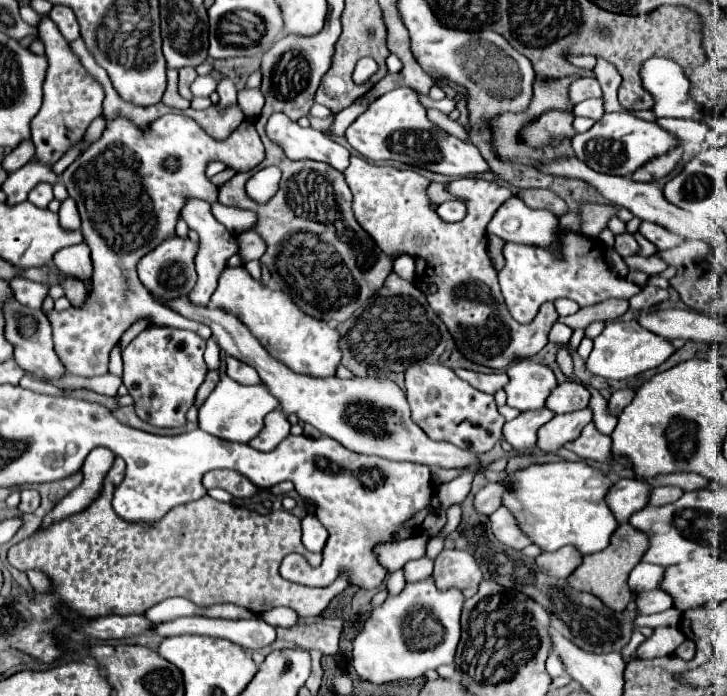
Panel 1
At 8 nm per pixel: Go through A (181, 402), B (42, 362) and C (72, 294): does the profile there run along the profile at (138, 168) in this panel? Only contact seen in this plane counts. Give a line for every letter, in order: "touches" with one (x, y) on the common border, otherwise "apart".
A: touches (179, 328)
B: touches (54, 345)
C: touches (83, 301)

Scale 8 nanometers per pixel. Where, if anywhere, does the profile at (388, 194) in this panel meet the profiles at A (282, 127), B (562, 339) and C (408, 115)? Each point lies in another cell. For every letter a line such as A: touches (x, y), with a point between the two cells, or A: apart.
A: touches (348, 165)
B: touches (549, 330)
C: touches (377, 162)

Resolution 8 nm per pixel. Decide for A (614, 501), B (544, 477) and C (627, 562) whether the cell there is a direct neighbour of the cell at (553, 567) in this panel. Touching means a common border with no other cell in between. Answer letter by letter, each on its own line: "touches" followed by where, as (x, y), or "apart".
A: apart
B: touches (562, 547)
C: touches (575, 568)

